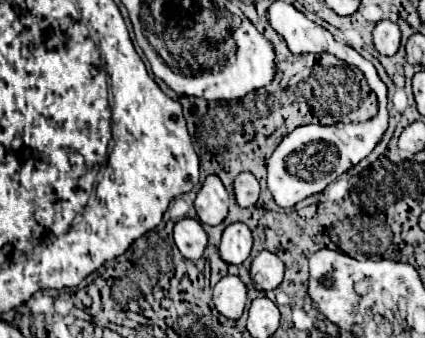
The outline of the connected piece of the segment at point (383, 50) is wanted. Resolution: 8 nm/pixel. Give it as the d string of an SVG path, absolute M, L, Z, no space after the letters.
M381 20L381 22L375 24L375 28L373 28L373 46L379 54L393 56L399 50L399 42L401 42L401 34L399 34L399 28L393 22Z

